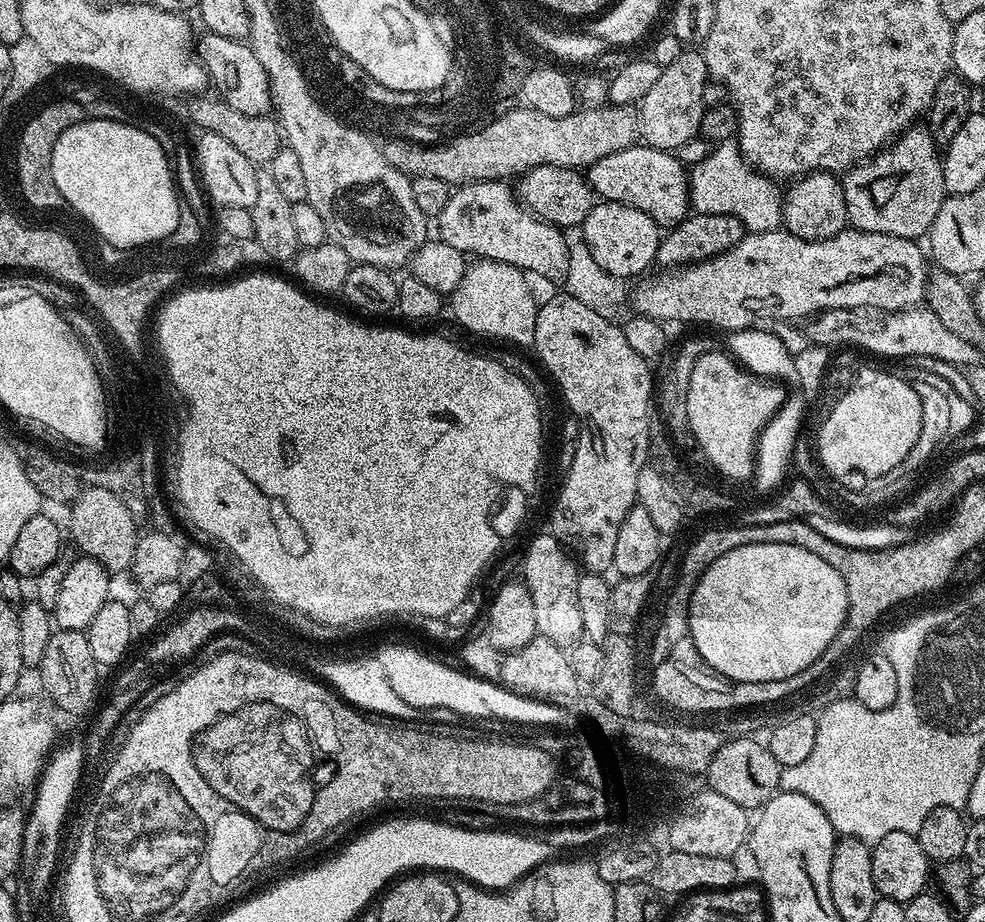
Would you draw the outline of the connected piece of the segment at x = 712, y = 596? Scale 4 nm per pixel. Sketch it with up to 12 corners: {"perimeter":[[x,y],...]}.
{"perimeter":[[747,544],[704,569],[690,643],[713,673],[806,669],[848,614],[834,566]]}

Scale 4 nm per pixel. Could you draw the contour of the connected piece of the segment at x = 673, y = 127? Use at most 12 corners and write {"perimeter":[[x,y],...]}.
{"perimeter":[[682,50],[638,104],[650,148],[697,139],[710,84],[704,53]]}

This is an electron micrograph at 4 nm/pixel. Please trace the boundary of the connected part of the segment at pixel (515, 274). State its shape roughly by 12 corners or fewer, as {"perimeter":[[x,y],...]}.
{"perimeter":[[495,260],[465,269],[451,293],[455,320],[531,347],[537,305],[523,273]]}

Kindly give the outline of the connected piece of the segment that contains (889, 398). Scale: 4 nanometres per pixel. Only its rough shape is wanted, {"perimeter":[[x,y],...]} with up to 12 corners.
{"perimeter":[[873,370],[819,440],[832,476],[900,467],[922,429],[909,381]]}

